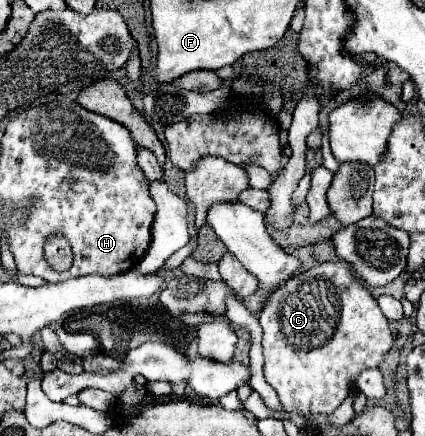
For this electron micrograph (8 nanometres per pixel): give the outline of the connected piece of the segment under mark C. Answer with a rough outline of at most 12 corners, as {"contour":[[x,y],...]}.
{"contour":[[346,262],[262,308],[284,410],[332,414],[392,346]]}

